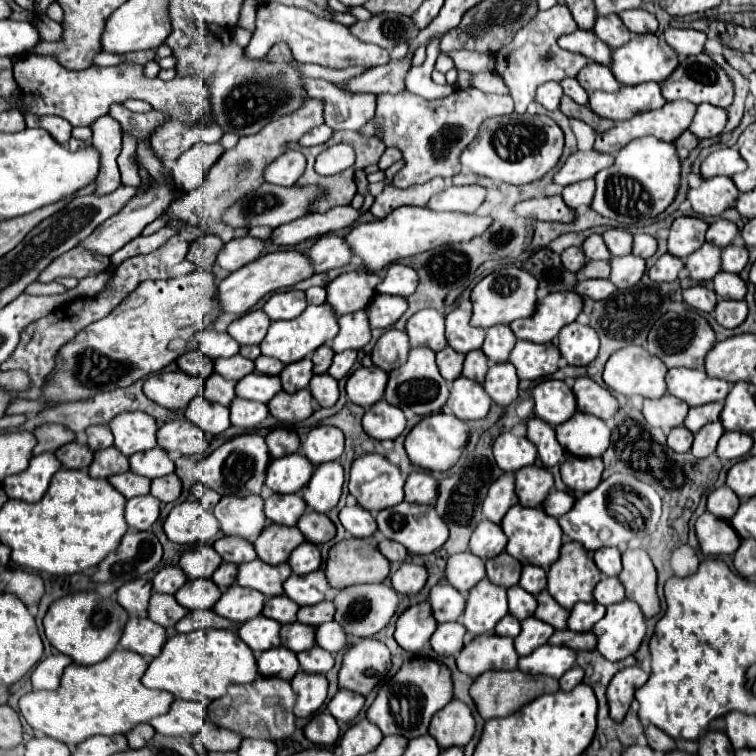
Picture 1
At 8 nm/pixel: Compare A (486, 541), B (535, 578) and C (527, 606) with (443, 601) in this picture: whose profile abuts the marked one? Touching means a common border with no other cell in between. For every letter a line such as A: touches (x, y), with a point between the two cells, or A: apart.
A: apart
B: apart
C: apart

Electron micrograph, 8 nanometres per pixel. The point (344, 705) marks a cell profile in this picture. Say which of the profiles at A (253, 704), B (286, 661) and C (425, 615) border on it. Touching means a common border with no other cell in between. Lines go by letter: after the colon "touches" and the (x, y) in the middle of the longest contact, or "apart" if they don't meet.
A: apart
B: apart
C: apart

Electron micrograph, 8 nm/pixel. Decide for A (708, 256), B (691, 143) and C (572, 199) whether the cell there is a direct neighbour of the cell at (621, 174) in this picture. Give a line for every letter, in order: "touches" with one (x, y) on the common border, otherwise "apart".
A: apart
B: touches (677, 151)
C: touches (593, 193)

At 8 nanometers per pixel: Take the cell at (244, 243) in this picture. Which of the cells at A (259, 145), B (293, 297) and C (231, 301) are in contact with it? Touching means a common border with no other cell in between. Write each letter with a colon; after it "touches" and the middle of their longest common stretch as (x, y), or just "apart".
A: touches (235, 237)
B: apart
C: touches (246, 264)

